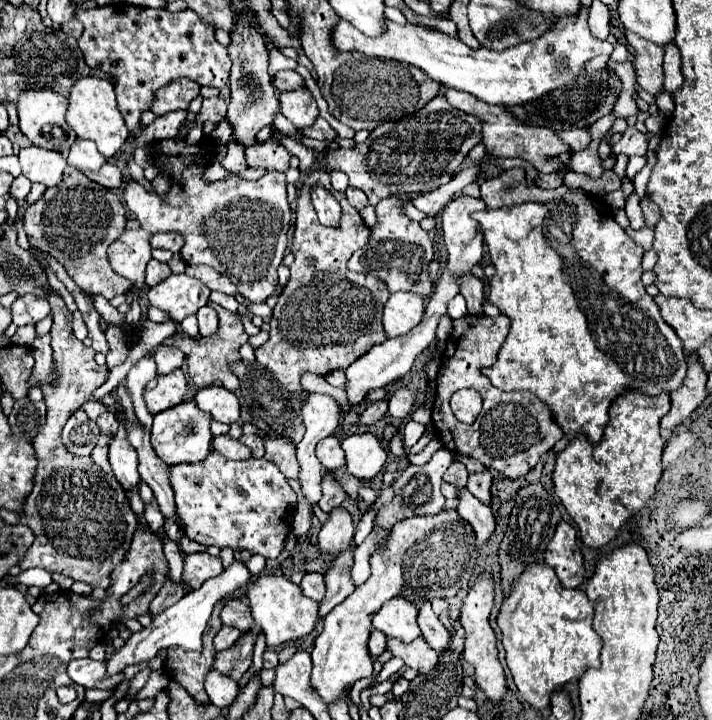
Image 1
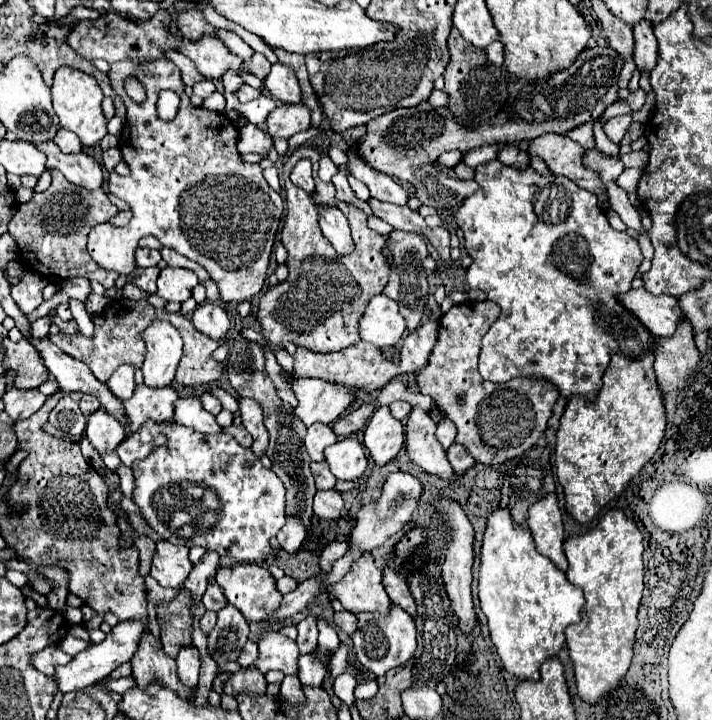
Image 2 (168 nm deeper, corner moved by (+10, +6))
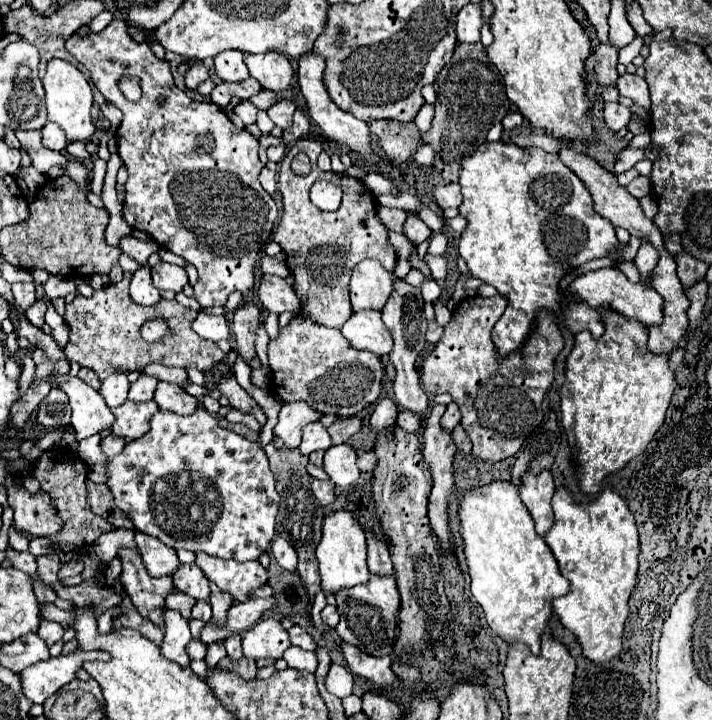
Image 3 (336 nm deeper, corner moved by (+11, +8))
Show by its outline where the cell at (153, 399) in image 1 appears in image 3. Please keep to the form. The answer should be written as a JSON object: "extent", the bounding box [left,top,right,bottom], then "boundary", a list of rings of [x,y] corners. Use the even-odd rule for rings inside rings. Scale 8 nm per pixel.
{"extent":[111,401,159,443],"boundary":[[[125,401],[117,409],[113,409],[115,415],[115,423],[111,427],[113,435],[123,437],[125,443],[139,439],[149,431],[149,419],[157,409],[159,407],[155,401],[147,401],[147,403]]]}

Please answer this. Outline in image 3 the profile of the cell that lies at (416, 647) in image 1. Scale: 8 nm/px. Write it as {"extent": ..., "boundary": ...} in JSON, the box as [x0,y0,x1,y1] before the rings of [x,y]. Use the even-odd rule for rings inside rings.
{"extent":[335,575,401,657],"boundary":[[[371,575],[369,583],[361,583],[357,587],[351,587],[349,591],[337,591],[335,595],[337,601],[337,611],[341,615],[339,625],[335,631],[339,637],[355,647],[361,647],[361,651],[383,657],[393,653],[393,641],[395,641],[395,629],[397,629],[397,619],[395,613],[401,605],[399,593],[395,587],[395,577],[393,575]]]}

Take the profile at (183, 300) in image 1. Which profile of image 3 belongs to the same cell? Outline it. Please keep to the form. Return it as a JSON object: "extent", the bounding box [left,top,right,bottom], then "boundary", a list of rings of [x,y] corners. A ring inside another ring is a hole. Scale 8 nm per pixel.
{"extent":[151,261,189,293],"boundary":[[[159,261],[155,267],[151,267],[151,277],[153,277],[153,285],[159,289],[171,289],[175,293],[183,291],[183,287],[189,283],[187,273],[183,267]]]}

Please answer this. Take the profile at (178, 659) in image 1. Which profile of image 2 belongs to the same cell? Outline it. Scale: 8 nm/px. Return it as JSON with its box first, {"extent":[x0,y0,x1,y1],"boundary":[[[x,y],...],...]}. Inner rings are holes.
{"extent":[158,589,194,659],"boundary":[[[182,589],[176,599],[170,603],[162,603],[158,607],[158,615],[170,621],[170,627],[162,629],[162,649],[168,657],[176,659],[178,649],[182,645],[192,645],[192,627],[194,627],[194,615],[192,615],[192,593],[188,589]]]}

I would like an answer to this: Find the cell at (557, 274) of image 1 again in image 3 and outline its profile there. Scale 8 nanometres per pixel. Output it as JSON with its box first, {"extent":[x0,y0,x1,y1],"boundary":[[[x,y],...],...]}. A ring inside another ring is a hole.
{"extent":[459,141,623,355],"boundary":[[[495,141],[495,143],[481,143],[477,151],[461,161],[461,173],[459,173],[459,185],[463,203],[459,207],[459,213],[469,221],[467,229],[463,231],[459,239],[459,255],[467,261],[469,271],[473,277],[483,279],[485,283],[493,285],[501,295],[509,297],[509,307],[505,309],[503,317],[497,321],[493,329],[493,343],[501,355],[509,355],[517,351],[523,341],[529,337],[535,313],[539,307],[547,307],[555,311],[557,317],[563,319],[567,329],[575,335],[583,329],[589,329],[593,337],[599,337],[605,329],[601,323],[601,317],[595,309],[587,307],[585,303],[579,303],[573,295],[565,299],[557,283],[565,275],[567,269],[577,269],[581,263],[587,263],[597,257],[611,257],[613,261],[619,261],[619,255],[623,249],[617,249],[617,237],[615,227],[611,223],[597,215],[593,211],[591,195],[581,183],[579,177],[573,175],[569,167],[565,167],[557,153],[545,153],[543,149],[529,147],[521,149],[513,143]]]}

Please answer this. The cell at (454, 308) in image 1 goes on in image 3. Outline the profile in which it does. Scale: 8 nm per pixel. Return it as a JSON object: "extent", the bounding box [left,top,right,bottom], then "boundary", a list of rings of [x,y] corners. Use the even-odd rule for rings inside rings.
{"extent":[419,279,441,303],"boundary":[[[427,279],[427,281],[423,281],[419,289],[421,289],[423,299],[425,299],[427,303],[433,303],[433,301],[441,295],[441,289],[439,289],[439,285],[435,283],[435,279]]]}

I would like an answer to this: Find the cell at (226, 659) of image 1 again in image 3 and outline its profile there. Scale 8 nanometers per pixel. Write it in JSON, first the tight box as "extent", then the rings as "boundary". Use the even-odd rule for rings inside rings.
{"extent":[209,585,231,623],"boundary":[[[211,585],[211,597],[209,597],[209,603],[213,607],[213,621],[217,623],[225,623],[225,615],[227,615],[227,609],[231,605],[231,595],[217,589],[215,585]]]}

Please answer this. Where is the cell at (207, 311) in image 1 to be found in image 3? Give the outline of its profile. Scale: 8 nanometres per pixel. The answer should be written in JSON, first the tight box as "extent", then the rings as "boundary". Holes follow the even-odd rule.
{"extent":[191,313,229,341],"boundary":[[[199,313],[195,317],[195,321],[191,323],[193,331],[209,341],[221,341],[221,339],[229,339],[229,325],[227,319],[223,315],[207,315],[207,313]]]}

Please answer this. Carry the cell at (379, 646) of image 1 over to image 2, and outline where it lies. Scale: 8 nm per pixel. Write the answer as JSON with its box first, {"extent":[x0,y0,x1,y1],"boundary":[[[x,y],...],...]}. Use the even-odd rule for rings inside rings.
{"extent":[334,611,358,635],"boundary":[[[342,611],[342,613],[334,613],[334,625],[340,627],[346,635],[352,635],[358,631],[358,617],[350,611]]]}

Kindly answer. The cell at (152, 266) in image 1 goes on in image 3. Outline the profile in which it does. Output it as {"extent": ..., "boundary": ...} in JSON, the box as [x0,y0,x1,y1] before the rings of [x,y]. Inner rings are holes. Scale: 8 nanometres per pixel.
{"extent":[129,265,159,305],"boundary":[[[143,265],[139,271],[135,271],[129,287],[129,295],[137,305],[155,305],[159,297],[159,289],[151,283],[151,267]]]}

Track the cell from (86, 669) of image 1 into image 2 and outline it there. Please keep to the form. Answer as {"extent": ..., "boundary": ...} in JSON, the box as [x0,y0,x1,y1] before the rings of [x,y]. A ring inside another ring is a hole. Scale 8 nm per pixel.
{"extent":[32,645,72,675],"boundary":[[[50,645],[50,647],[46,647],[44,651],[32,655],[32,665],[34,665],[38,671],[42,671],[44,675],[54,675],[54,669],[56,669],[58,665],[66,665],[66,663],[70,663],[70,661],[72,661],[72,657],[70,657],[68,653],[64,653],[58,645]]]}

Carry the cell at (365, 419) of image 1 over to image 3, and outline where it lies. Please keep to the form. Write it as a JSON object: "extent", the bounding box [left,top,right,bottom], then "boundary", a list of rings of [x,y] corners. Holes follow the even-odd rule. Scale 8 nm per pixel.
{"extent":[329,417,361,445],"boundary":[[[347,417],[347,419],[337,419],[329,425],[329,435],[331,435],[331,441],[333,445],[339,445],[339,443],[347,443],[349,437],[353,433],[357,433],[361,427],[361,419],[359,417]]]}

